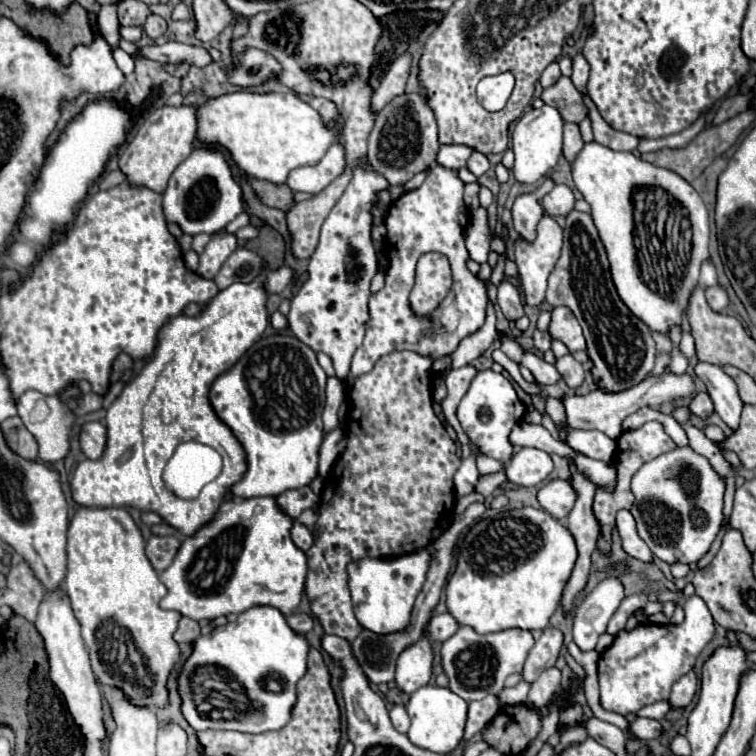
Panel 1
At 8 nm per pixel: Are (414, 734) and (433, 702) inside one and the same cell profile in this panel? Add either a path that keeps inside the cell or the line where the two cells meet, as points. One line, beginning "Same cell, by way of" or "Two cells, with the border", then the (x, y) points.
Same cell, by way of (425, 718)

